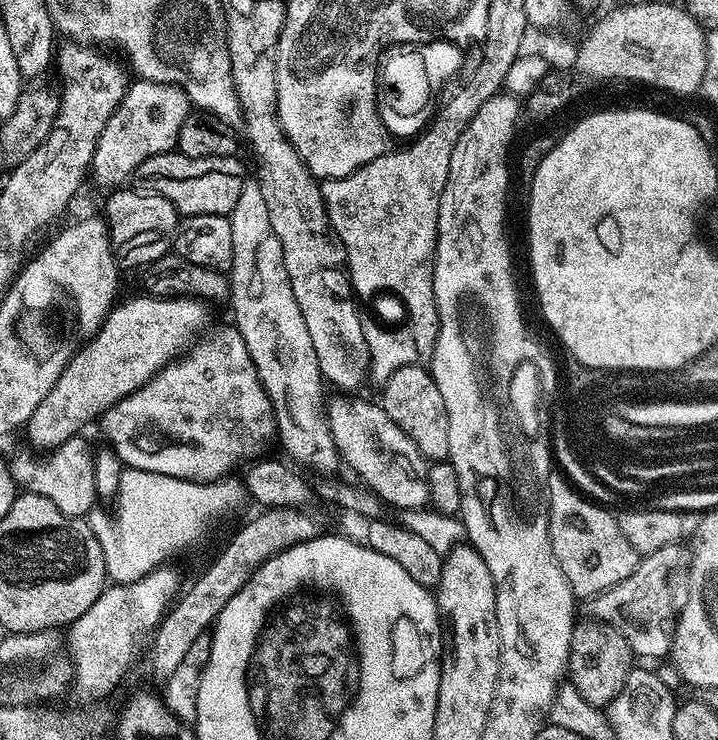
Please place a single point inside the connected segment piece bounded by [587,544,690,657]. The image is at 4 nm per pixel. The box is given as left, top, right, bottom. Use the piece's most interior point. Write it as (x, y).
(643, 608)

